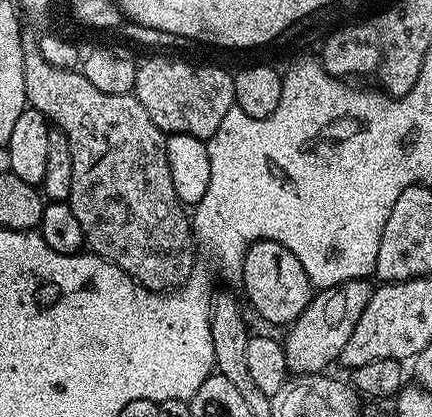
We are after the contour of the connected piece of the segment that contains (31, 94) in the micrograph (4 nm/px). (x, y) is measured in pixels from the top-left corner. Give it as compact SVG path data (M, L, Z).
M36 50L25 53L23 82L28 107L42 112L71 146L71 194L67 203L79 220L85 244L93 247L90 249L96 255L122 268L140 287L154 293L161 294L184 284L195 267L195 236L186 205L175 194L175 182L169 180L171 166L167 166L166 133L151 122L136 96L124 92L103 94L103 90L87 82L80 70L67 72L55 68Z

